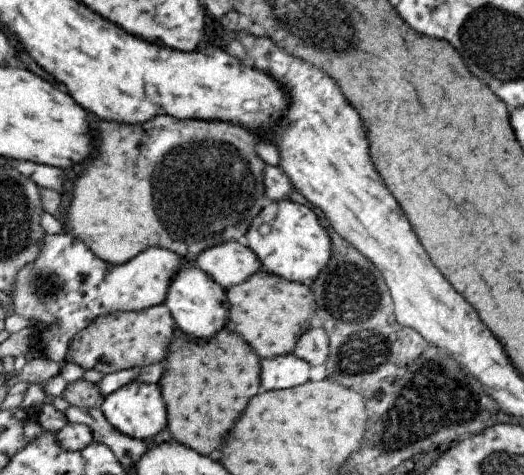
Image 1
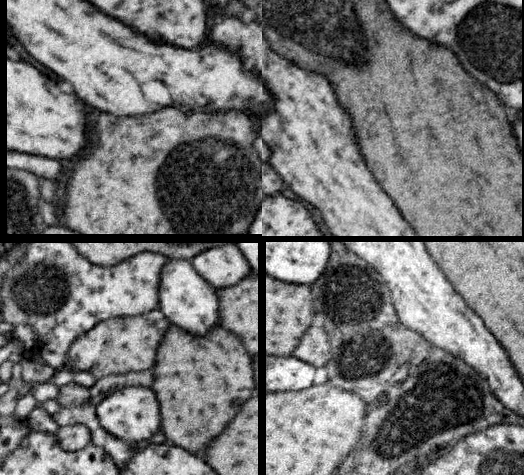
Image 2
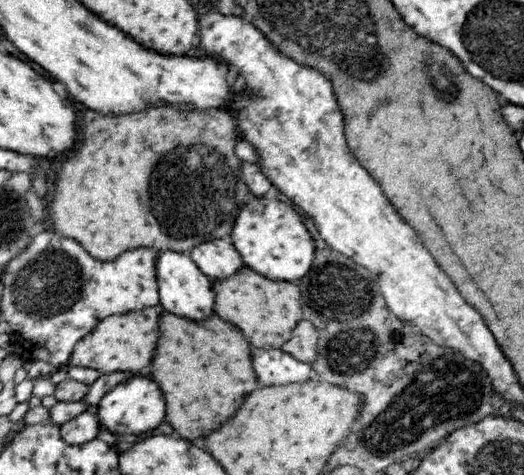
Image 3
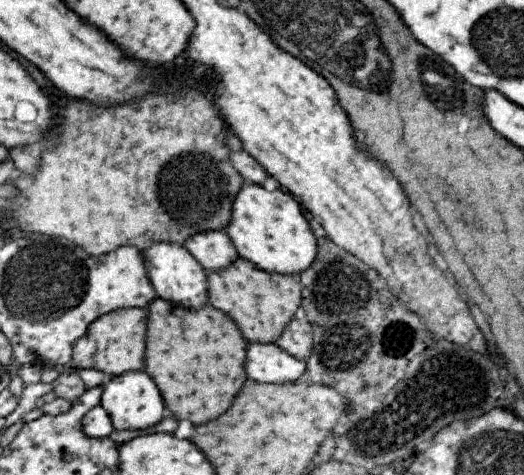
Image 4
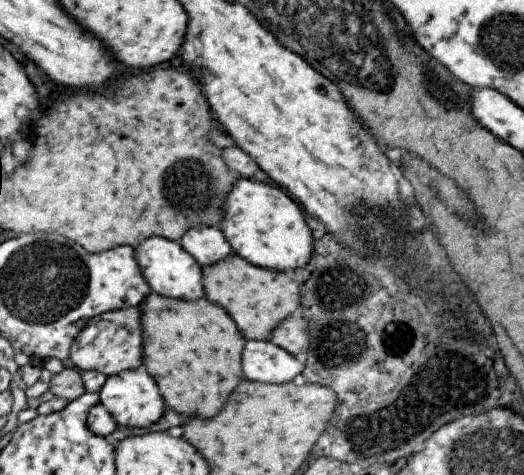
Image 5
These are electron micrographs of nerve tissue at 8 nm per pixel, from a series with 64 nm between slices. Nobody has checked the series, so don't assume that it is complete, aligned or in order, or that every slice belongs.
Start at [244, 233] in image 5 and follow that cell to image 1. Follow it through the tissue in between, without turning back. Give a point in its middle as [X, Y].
[289, 241]

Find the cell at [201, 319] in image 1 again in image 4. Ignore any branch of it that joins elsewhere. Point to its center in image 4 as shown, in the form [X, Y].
[175, 276]

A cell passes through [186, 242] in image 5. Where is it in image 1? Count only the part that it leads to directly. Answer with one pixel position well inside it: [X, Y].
[228, 264]

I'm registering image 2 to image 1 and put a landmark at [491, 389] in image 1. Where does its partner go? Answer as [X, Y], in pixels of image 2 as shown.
[495, 393]

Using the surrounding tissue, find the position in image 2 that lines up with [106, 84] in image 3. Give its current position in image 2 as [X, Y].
[110, 82]

